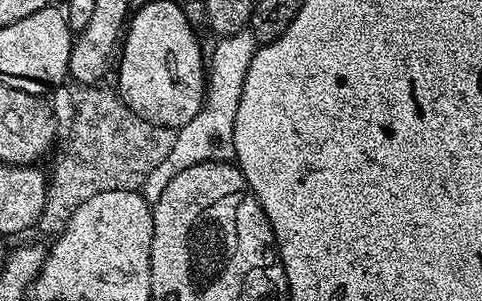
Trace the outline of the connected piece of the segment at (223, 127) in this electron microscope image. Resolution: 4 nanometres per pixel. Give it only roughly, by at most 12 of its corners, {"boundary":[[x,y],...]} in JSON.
{"boundary":[[250,30],[208,55],[200,113],[140,189],[152,205],[168,181],[234,159],[244,77],[260,46]]}

